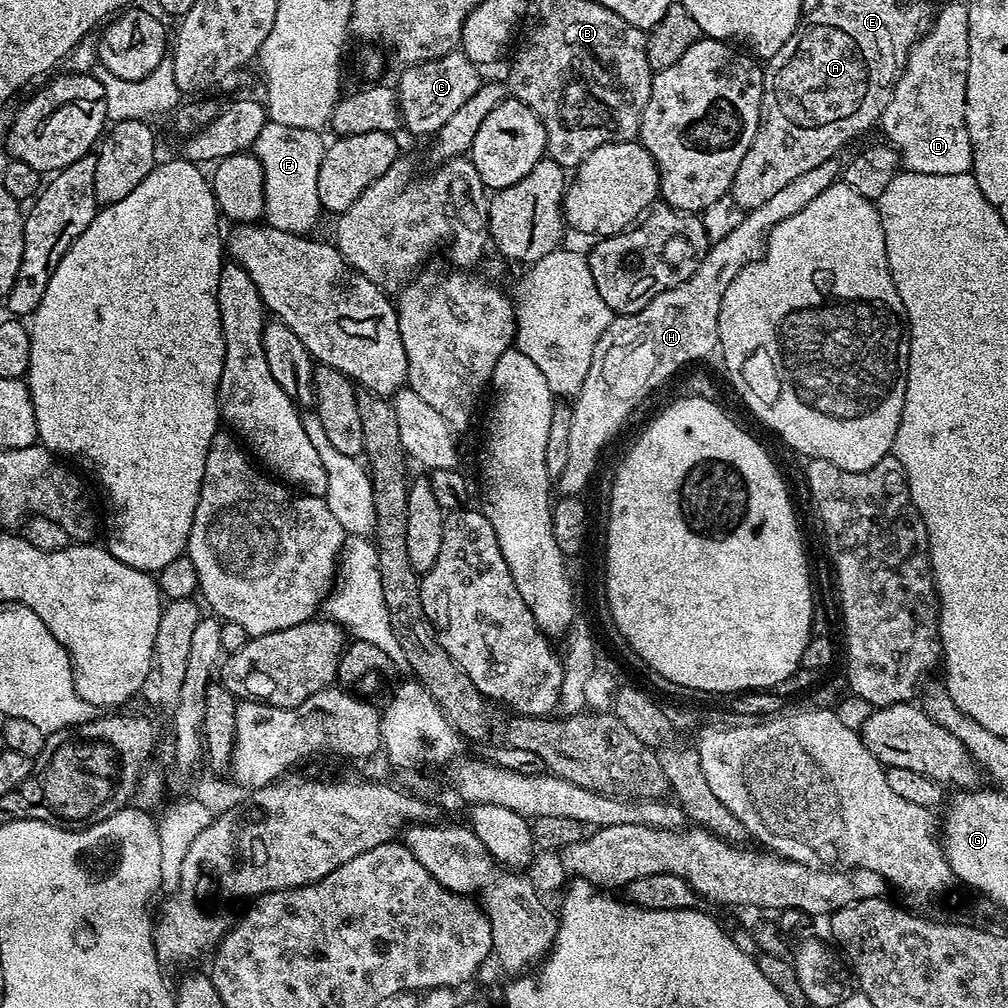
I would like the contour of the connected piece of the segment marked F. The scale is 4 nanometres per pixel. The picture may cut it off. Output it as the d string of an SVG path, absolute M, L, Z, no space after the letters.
M268 121L258 134L252 150L263 168L264 215L272 228L287 233L307 235L322 216L323 208L318 198L318 171L327 148L319 131L284 126Z

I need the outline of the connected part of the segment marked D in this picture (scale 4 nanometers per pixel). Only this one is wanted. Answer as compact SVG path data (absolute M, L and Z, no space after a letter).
M948 4L941 12L935 13L934 19L927 33L916 41L912 48L912 55L906 62L904 73L898 78L898 82L894 86L894 94L890 98L890 102L886 106L886 110L880 115L879 127L884 128L887 143L895 148L900 163L909 172L917 172L918 174L962 174L963 172L971 172L972 170L972 147L970 146L970 134L968 133L968 123L966 122L966 70L970 66L970 18L968 17L968 5Z

